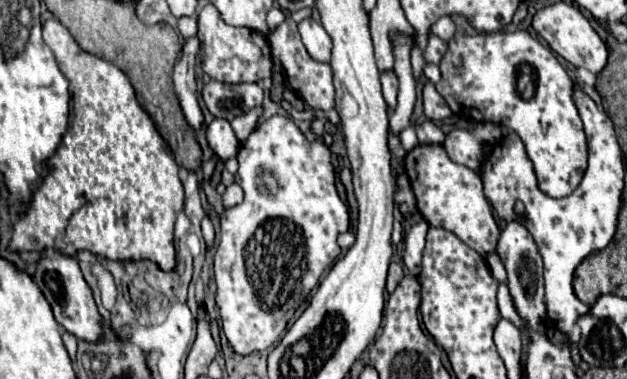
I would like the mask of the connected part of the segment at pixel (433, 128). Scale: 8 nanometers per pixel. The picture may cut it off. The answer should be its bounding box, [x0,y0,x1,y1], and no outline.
[416,120,444,144]

